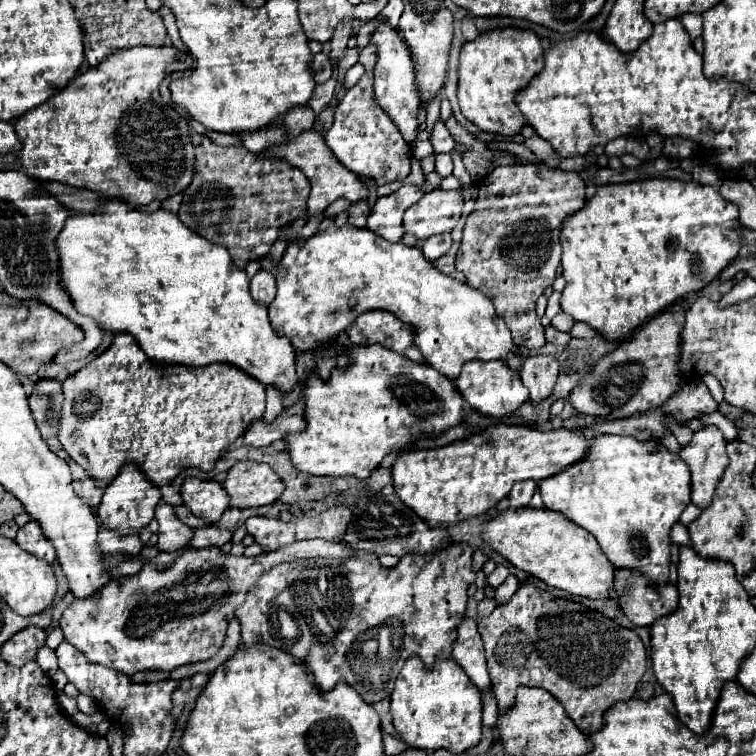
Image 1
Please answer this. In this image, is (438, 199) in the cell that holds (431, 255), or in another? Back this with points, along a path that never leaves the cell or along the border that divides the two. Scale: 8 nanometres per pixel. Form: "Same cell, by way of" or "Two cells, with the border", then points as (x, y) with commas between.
Two cells, with the border (420, 243), (422, 241), (425, 241), (426, 239), (429, 239), (430, 237), (433, 237), (434, 235), (441, 235), (450, 232)

